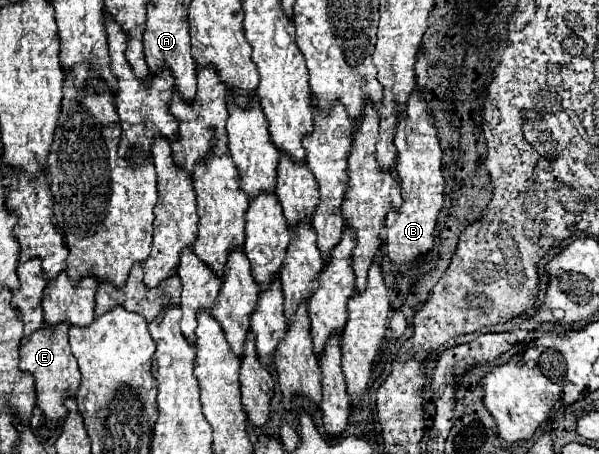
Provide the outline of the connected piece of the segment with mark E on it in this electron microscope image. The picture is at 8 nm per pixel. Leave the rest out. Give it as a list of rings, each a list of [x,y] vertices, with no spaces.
[[[62,323],[62,325],[54,327],[54,329],[44,325],[28,341],[22,341],[20,369],[34,377],[36,405],[44,413],[46,423],[50,427],[56,427],[68,415],[68,409],[64,405],[66,399],[76,397],[78,387],[80,387],[80,371],[78,371],[76,359],[74,359],[74,355],[70,351],[70,343],[68,343],[68,323]]]

